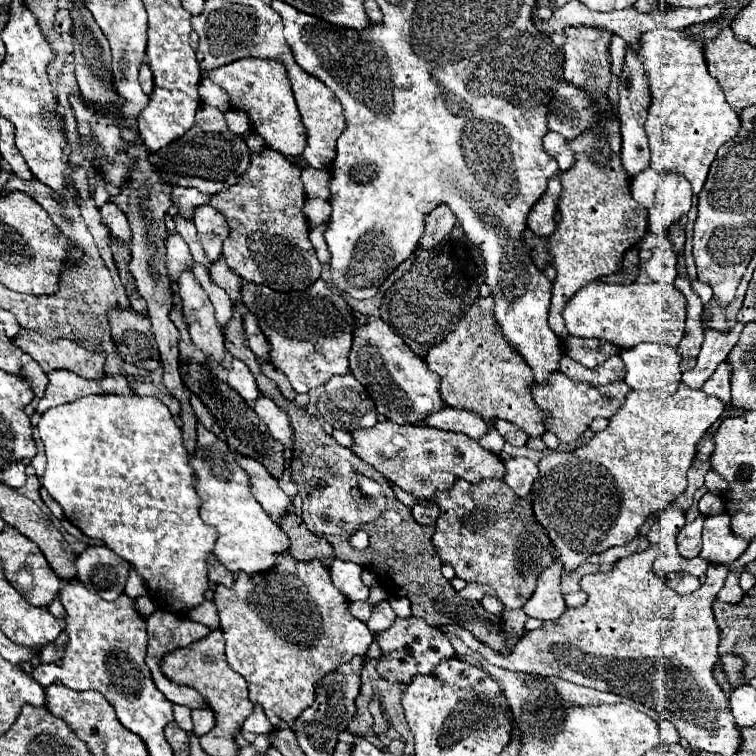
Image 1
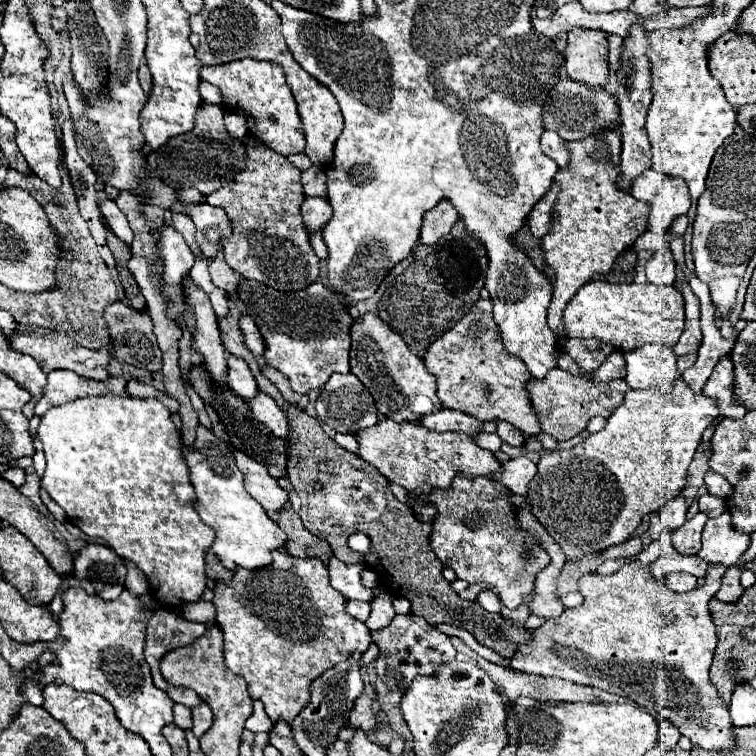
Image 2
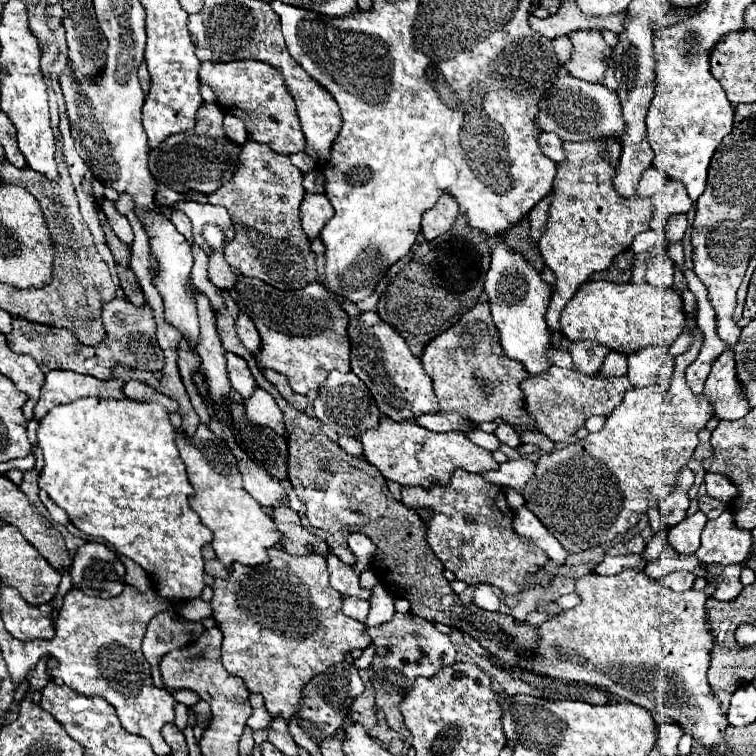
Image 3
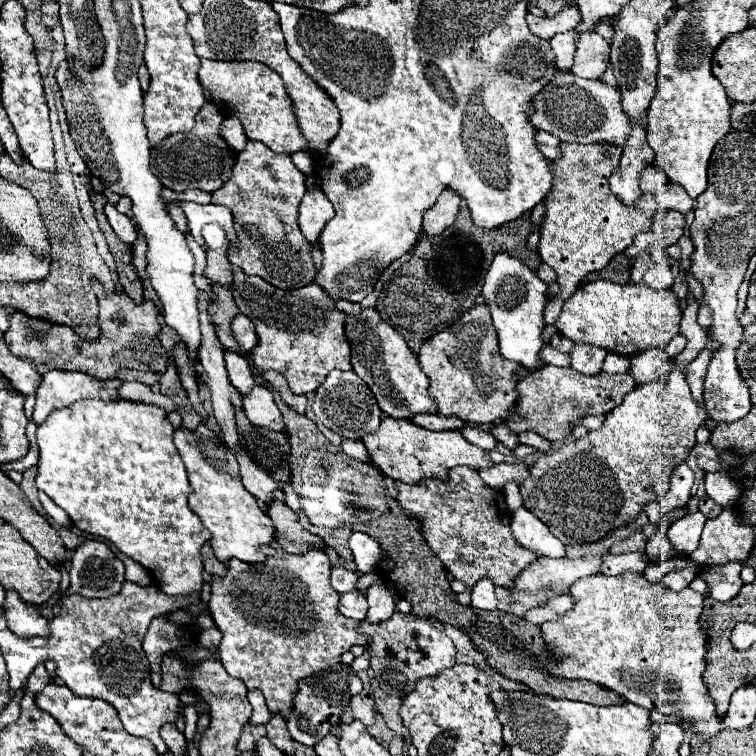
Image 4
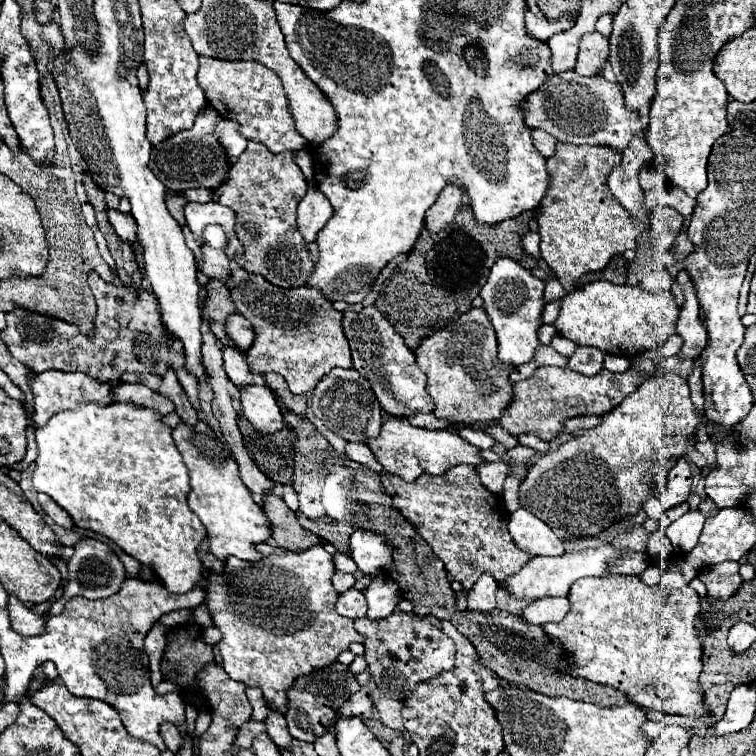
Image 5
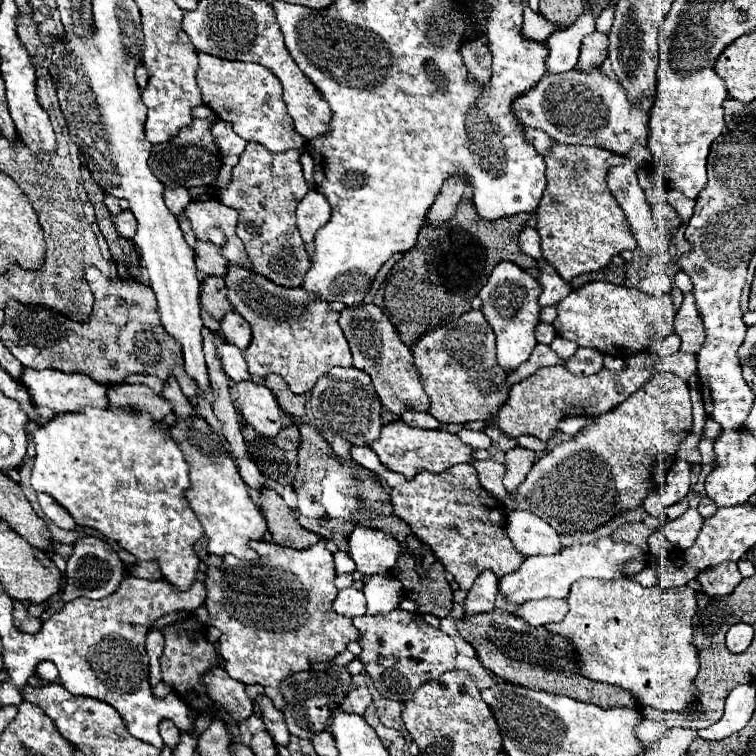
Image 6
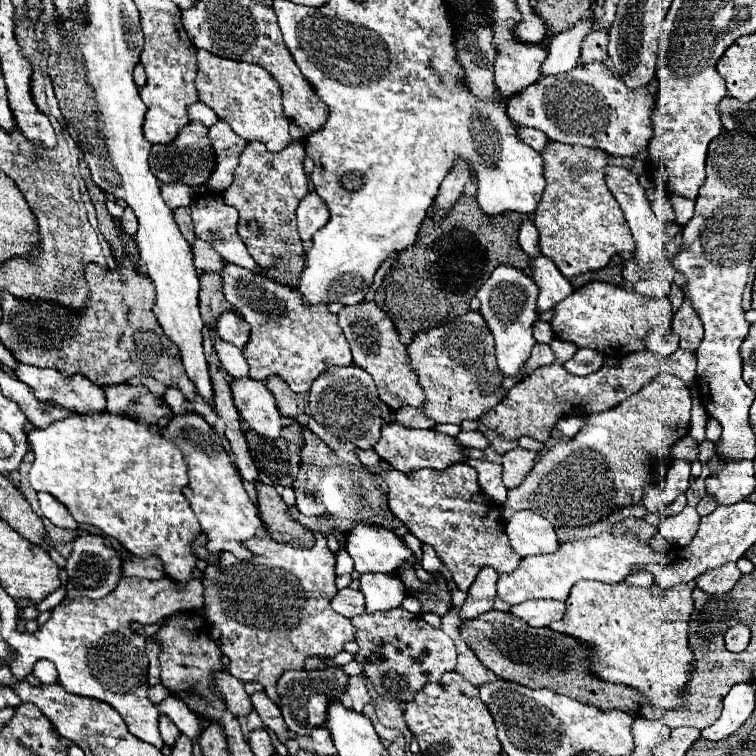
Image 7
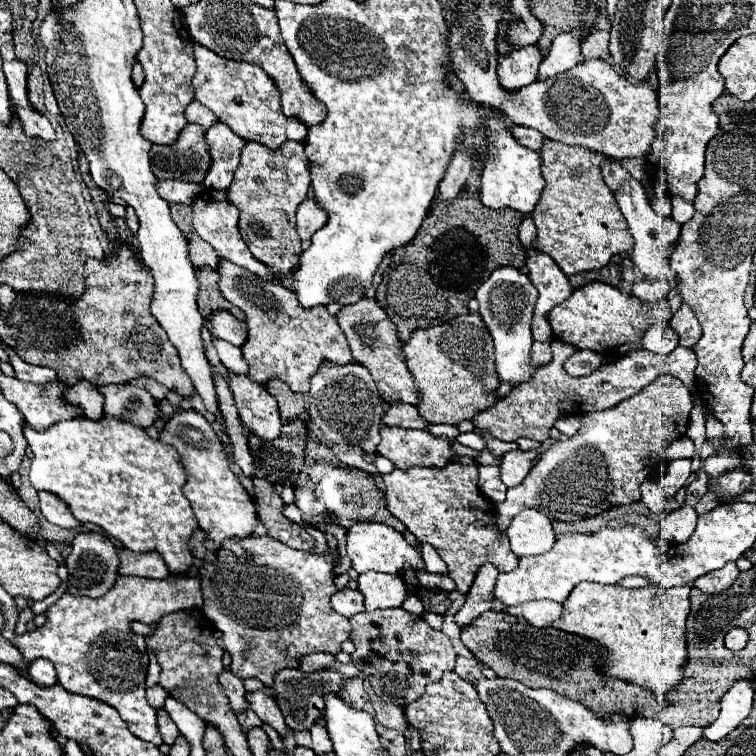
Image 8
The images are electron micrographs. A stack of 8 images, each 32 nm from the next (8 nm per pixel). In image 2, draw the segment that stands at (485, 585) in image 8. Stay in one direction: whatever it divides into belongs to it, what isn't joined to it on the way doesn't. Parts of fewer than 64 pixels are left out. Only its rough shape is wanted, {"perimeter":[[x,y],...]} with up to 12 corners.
{"perimeter":[[490,588],[478,592],[476,602],[488,612],[500,612],[498,598]]}

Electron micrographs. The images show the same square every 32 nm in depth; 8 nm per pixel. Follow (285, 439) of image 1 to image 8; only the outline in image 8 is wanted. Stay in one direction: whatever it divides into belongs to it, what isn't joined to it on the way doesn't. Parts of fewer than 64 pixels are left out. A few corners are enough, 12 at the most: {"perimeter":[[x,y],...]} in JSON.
{"perimeter":[[228,372],[242,424],[260,440],[276,440],[276,398],[246,376]]}

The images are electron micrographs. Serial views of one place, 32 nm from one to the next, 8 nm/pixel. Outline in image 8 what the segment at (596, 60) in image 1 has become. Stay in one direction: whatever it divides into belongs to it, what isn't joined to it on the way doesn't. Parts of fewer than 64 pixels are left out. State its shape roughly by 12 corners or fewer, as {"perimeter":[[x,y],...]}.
{"perimeter":[[594,30],[582,42],[584,58],[608,58],[610,34]]}

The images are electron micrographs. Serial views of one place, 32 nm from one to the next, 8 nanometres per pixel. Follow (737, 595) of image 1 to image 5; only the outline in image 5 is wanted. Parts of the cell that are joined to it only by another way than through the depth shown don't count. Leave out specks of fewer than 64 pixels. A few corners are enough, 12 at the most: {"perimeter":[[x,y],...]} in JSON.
{"perimeter":[[738,562],[700,572],[708,596],[730,598],[742,584]]}

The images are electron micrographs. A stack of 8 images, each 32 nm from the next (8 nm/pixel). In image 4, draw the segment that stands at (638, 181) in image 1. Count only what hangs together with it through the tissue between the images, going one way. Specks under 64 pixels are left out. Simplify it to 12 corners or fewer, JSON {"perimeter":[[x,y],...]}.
{"perimeter":[[656,166],[640,174],[640,190],[656,192],[666,186],[668,178]]}

